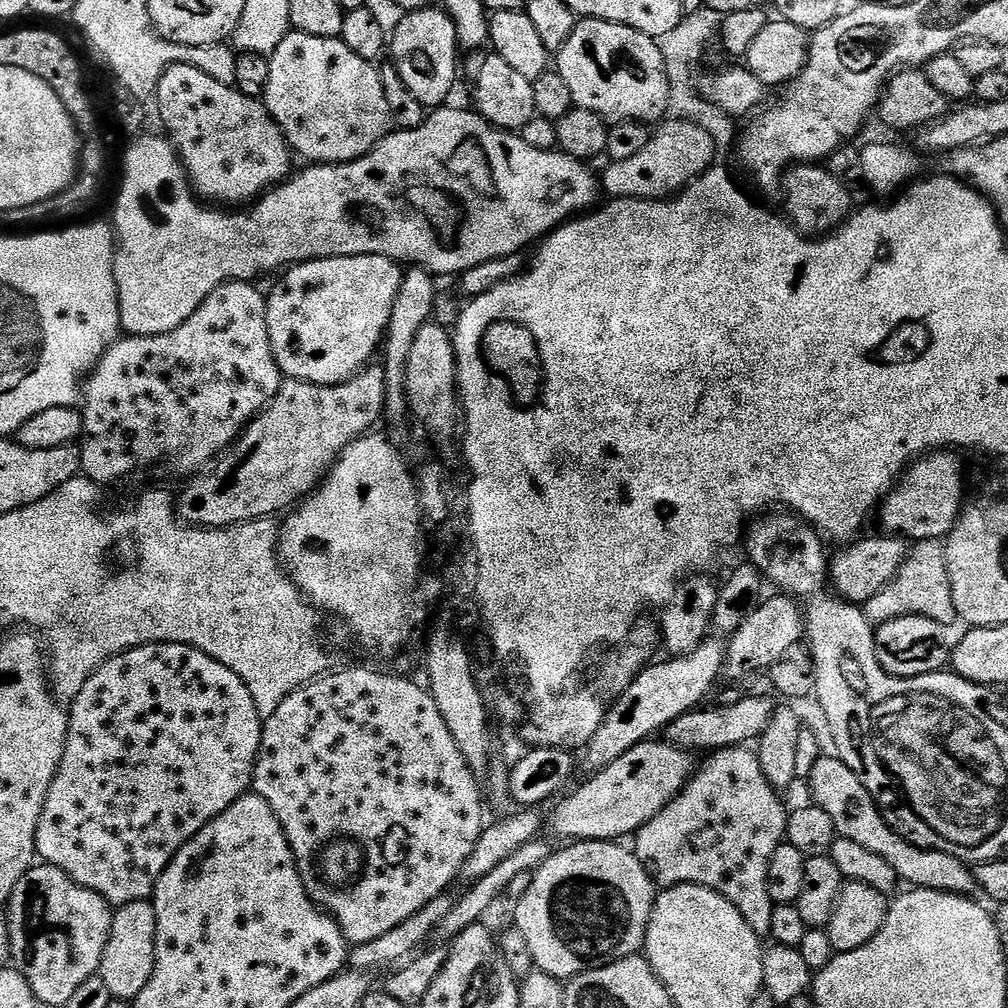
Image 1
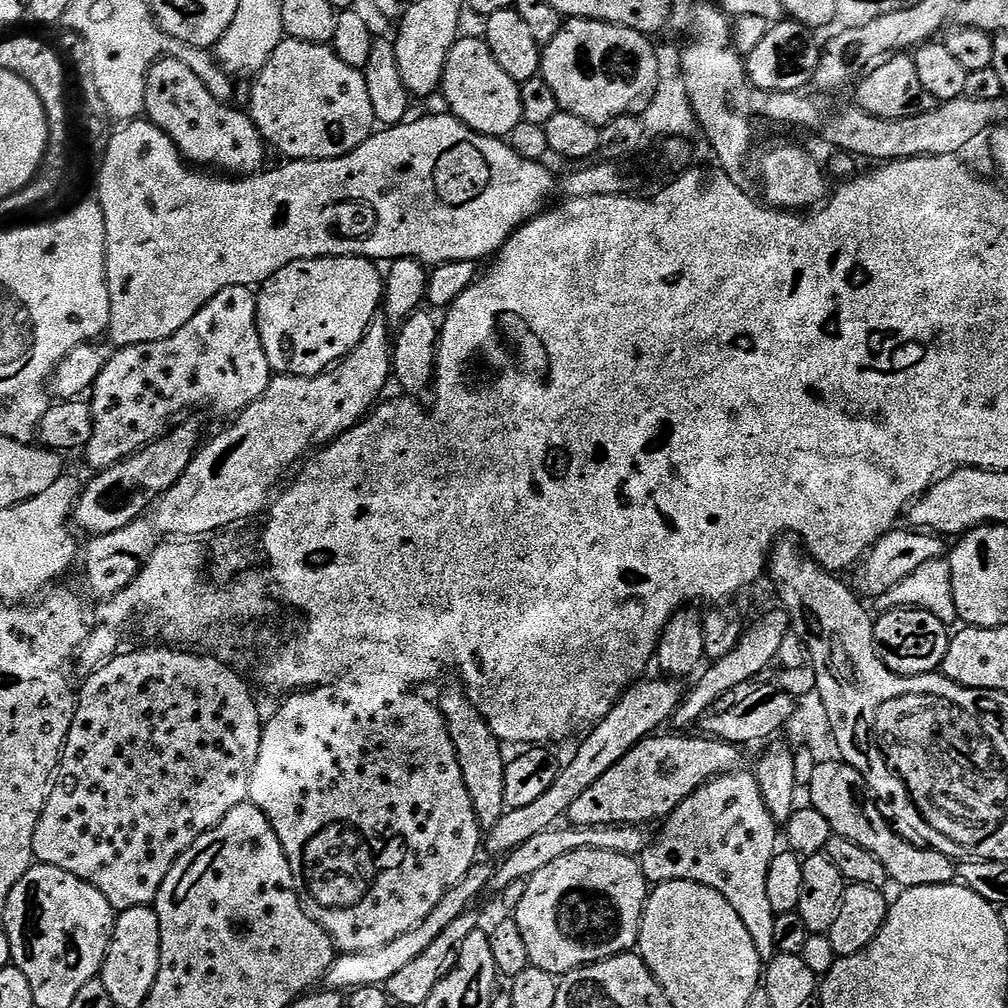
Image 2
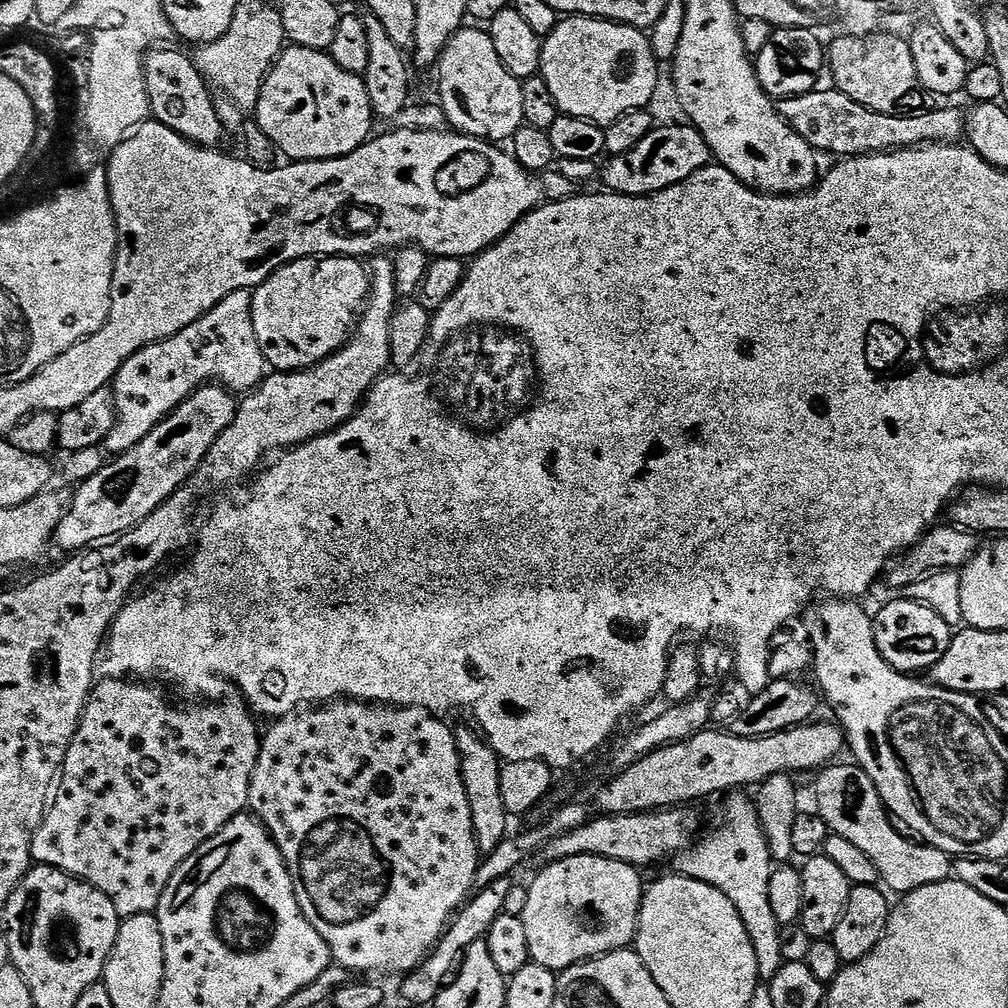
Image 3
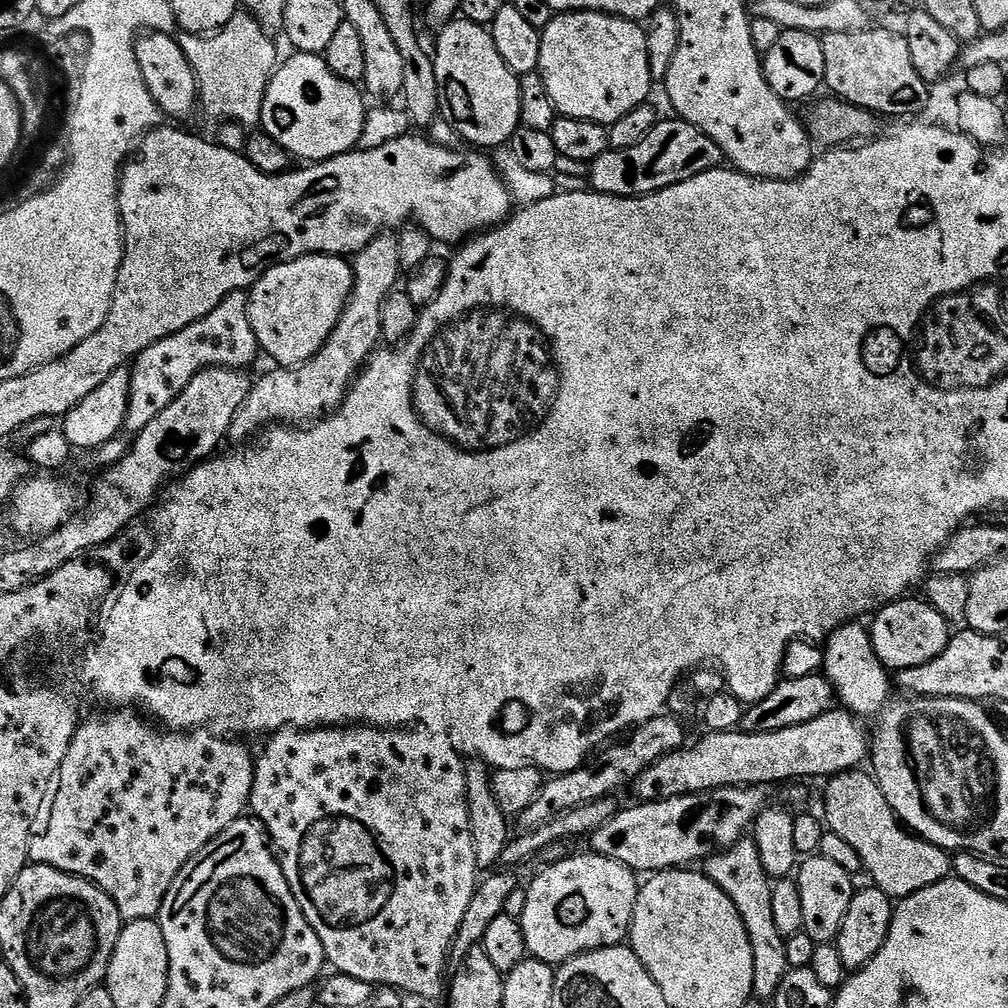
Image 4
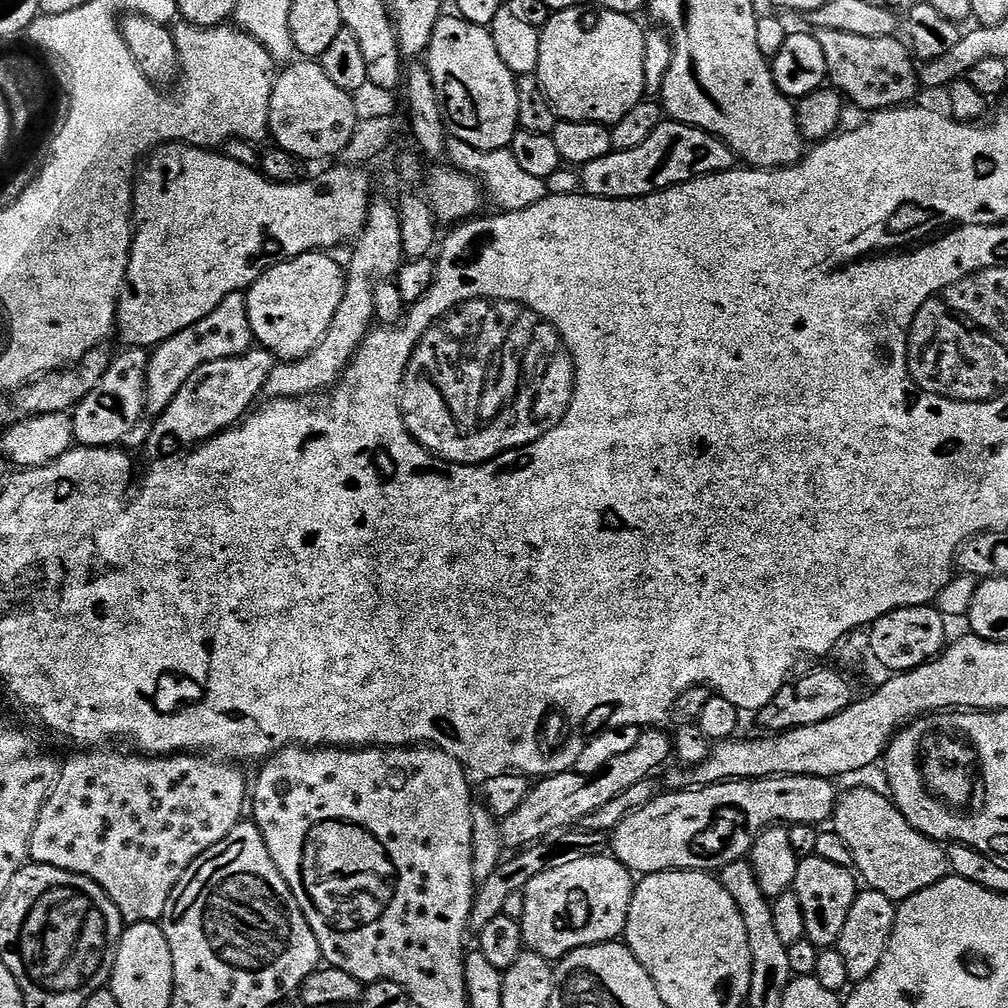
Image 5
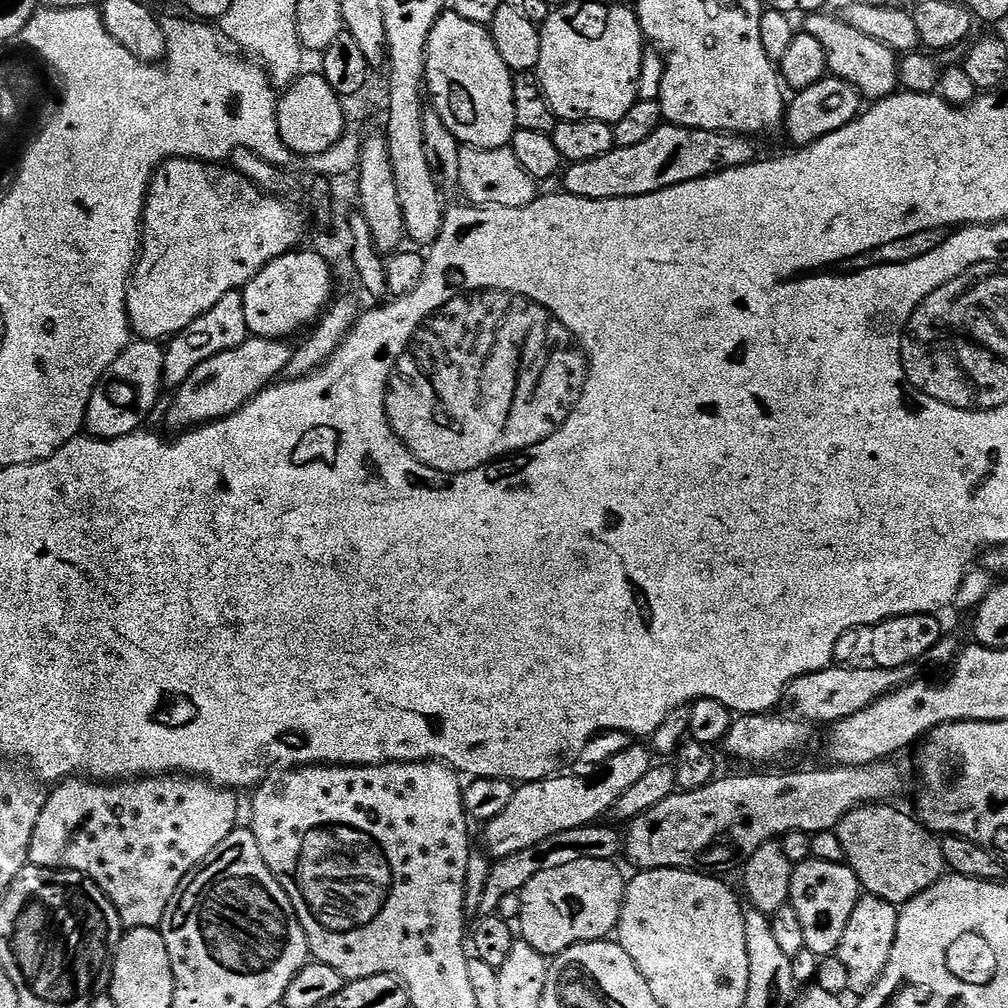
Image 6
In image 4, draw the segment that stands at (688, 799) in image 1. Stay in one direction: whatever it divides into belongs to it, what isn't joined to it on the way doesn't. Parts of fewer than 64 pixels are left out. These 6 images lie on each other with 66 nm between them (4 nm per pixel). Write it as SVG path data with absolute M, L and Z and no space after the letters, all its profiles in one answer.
M751 838L739 840L725 852L718 852L703 861L703 871L734 902L738 914L748 931L754 954L754 986L753 997L758 1001L771 1001L775 997L778 986L782 986L782 978L790 971L786 962L786 937L778 934L778 925L774 923L774 913L770 903L773 881L762 866L762 857L758 855L756 841Z

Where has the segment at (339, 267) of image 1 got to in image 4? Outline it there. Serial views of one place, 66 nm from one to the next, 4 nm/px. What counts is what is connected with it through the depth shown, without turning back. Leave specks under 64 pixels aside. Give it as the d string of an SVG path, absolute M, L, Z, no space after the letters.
M303 256L266 270L248 292L250 326L254 326L261 353L281 368L305 364L322 350L350 297L352 265L342 256Z

